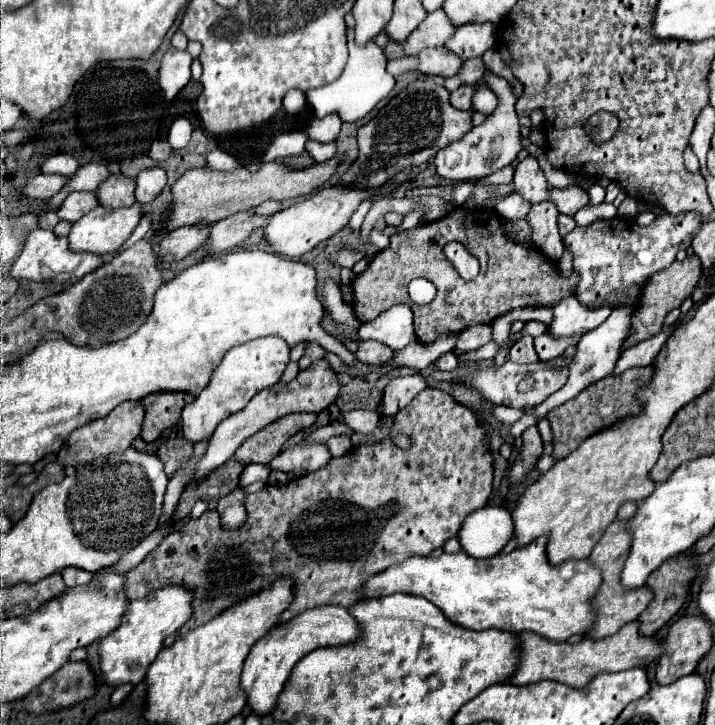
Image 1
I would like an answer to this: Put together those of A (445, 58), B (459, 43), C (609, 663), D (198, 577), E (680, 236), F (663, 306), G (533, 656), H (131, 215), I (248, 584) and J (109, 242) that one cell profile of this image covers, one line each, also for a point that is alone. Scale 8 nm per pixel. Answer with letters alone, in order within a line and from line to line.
A
B
C G
D I
E
F
H J

